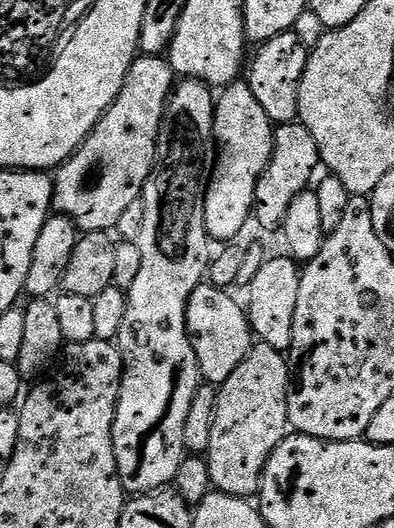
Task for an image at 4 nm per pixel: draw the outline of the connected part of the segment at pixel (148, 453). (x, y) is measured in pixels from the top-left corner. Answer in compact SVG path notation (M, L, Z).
M186 78L178 81L173 87L173 93L169 95L169 102L165 105L165 118L161 122L161 131L157 137L157 163L153 166L151 176L145 185L144 200L147 213L143 215L143 232L139 239L143 264L139 267L139 276L135 276L135 284L131 284L128 290L127 316L123 316L123 328L117 333L115 342L121 351L125 361L125 371L121 381L121 399L117 405L117 415L113 425L113 443L115 444L115 464L121 477L121 483L126 495L136 496L139 494L151 494L155 490L166 489L176 479L179 472L179 464L187 457L185 441L183 440L183 428L187 425L187 414L191 412L191 402L195 400L195 392L203 384L201 369L195 356L193 341L189 339L189 325L185 319L187 304L191 292L196 286L206 281L207 271L210 269L211 253L209 245L211 239L207 232L207 216L205 215L205 197L209 191L209 179L213 176L213 167L217 165L217 138L215 137L215 116L213 108L215 105L215 94L210 87L196 78Z

